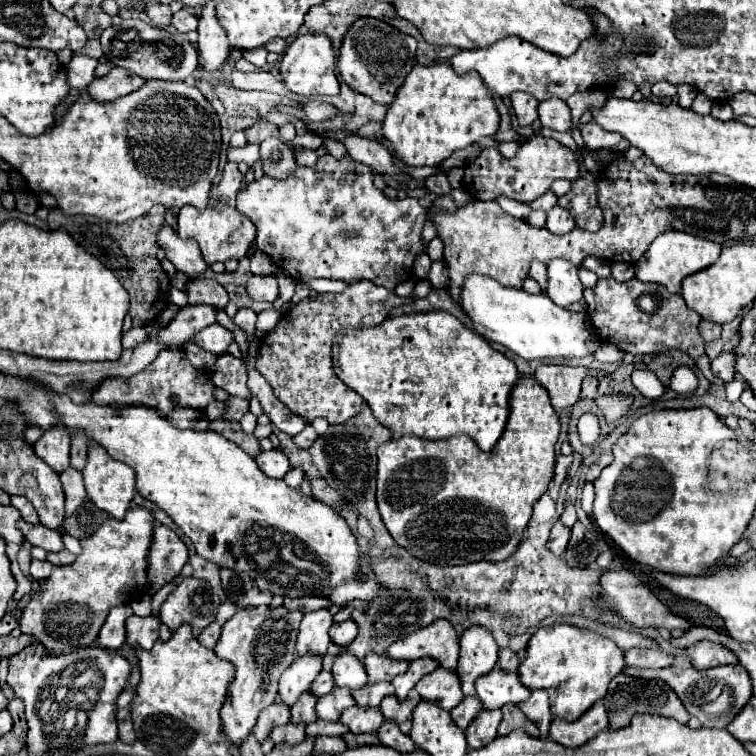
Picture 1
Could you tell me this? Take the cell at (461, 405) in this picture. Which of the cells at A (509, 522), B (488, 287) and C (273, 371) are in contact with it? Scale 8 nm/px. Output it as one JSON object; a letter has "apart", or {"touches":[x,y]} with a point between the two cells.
{"A":{"touches":[467,434]},"B":{"touches":[480,335]},"C":{"touches":[332,361]}}

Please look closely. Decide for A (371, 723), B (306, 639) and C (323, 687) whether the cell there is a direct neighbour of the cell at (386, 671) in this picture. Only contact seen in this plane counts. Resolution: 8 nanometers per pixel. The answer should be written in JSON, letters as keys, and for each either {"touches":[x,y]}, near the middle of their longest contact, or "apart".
{"A":"apart","B":"apart","C":"apart"}

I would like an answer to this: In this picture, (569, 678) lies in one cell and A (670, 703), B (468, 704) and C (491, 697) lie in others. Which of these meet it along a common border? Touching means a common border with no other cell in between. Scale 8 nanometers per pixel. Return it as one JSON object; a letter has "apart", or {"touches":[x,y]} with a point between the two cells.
{"A":{"touches":[610,683]},"B":"apart","C":{"touches":[522,683]}}

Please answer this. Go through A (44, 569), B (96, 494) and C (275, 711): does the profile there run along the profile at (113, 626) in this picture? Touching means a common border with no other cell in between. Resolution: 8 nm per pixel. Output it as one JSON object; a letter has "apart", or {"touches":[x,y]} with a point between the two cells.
{"A":"apart","B":"apart","C":"apart"}

